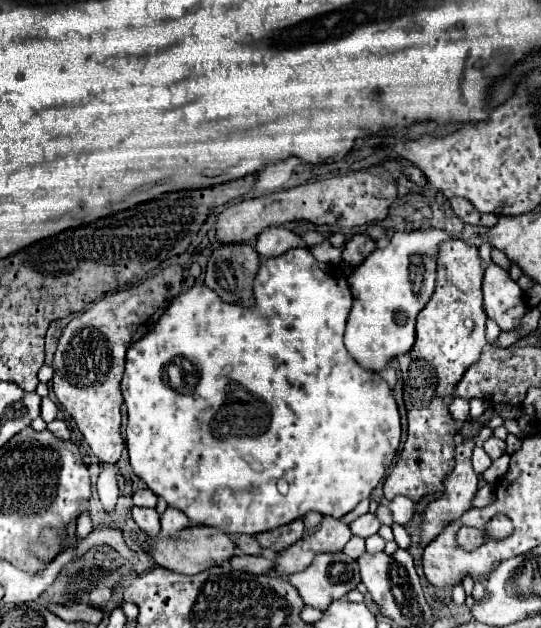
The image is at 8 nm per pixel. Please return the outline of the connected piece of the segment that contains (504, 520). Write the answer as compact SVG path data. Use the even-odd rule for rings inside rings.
M499 514L488 522L484 532L492 539L503 539L512 534L513 525L508 517Z

